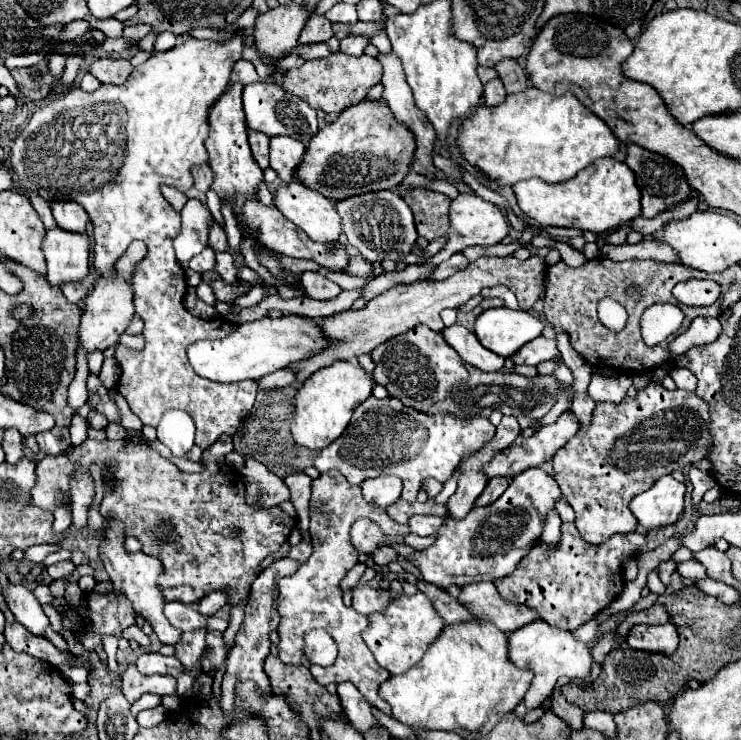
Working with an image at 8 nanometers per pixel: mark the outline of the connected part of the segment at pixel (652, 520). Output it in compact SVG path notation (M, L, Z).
M662 476L650 490L630 502L630 510L646 530L676 524L684 510L684 492L686 486L682 482L672 476Z

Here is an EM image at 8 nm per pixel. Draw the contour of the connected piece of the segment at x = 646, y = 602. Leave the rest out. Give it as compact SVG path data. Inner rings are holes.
M648 594L646 598L640 598L630 610L628 610L628 614L634 614L634 612L642 612L642 610L648 610L648 608L652 608L654 606L654 602L656 602L656 598L658 598L658 594Z

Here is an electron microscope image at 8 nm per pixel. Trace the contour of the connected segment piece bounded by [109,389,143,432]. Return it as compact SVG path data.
M109 390L109 394L113 395L113 398L120 410L120 423L126 430L141 431L143 424L140 419L130 410L125 398L116 390Z

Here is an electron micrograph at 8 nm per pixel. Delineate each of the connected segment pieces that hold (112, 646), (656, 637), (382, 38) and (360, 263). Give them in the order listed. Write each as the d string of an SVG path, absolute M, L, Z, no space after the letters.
M112 635L102 636L103 648L107 654L108 666L112 670L118 670L118 662L116 659L116 653L118 650L118 639Z
M666 622L662 626L638 624L638 626L630 628L626 642L634 650L670 654L678 646L678 632L676 632L674 624L670 624L670 622Z
M382 22L381 30L376 35L374 35L372 38L370 38L370 41L376 48L378 48L378 50L381 53L388 53L392 51L392 46L385 32L385 26L383 22Z
M352 256L350 270L348 270L350 276L364 276L364 274L370 274L370 272L372 272L372 264L362 260L360 256Z

